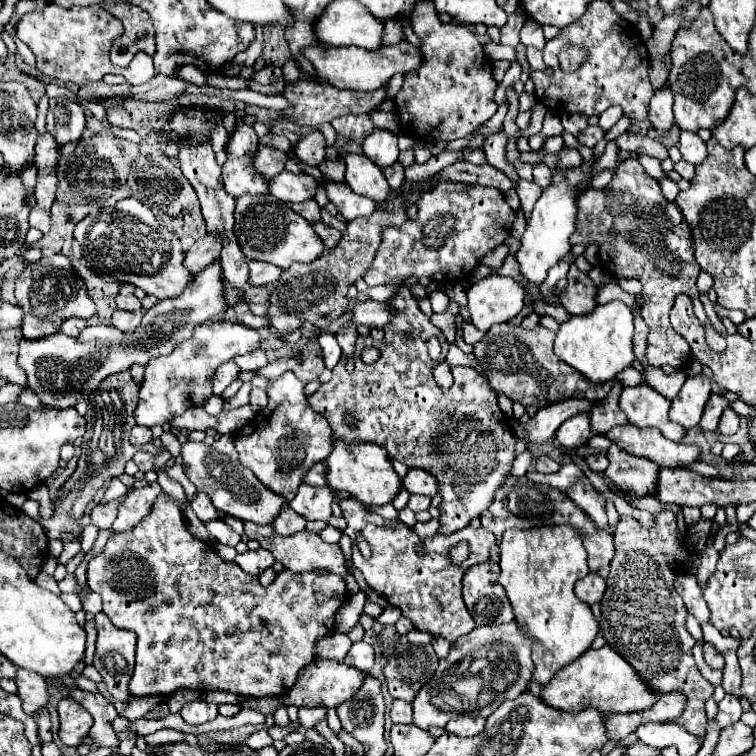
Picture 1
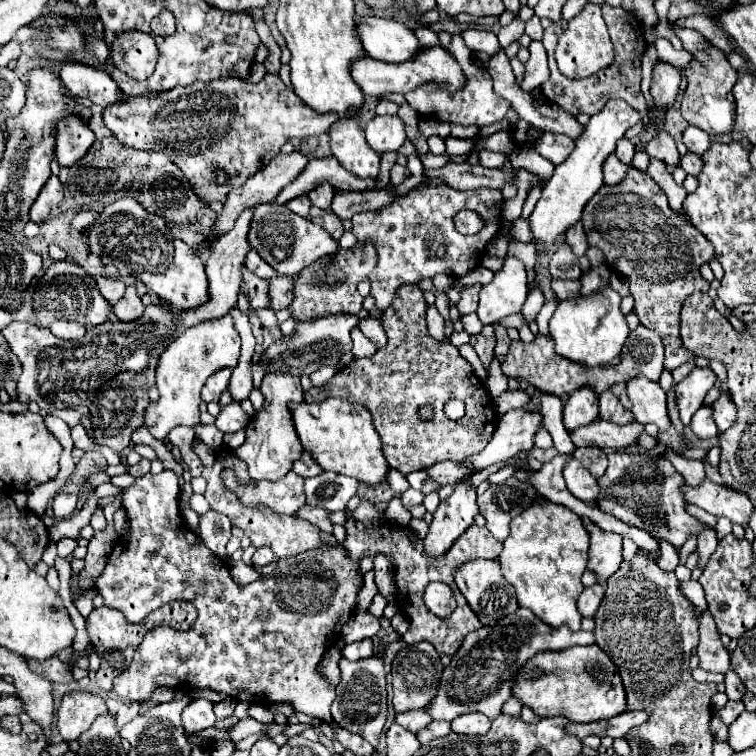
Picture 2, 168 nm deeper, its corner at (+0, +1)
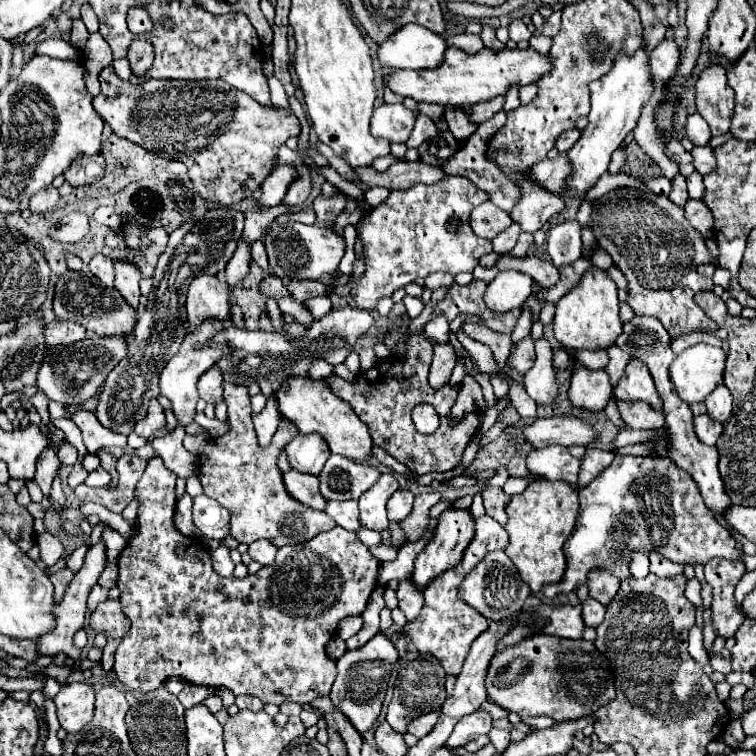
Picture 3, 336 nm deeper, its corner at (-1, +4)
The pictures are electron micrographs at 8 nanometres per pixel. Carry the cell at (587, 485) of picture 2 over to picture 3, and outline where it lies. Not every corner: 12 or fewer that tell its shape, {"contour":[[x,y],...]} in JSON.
{"contour":[[561,445],[533,449],[527,471],[577,485],[581,461]]}

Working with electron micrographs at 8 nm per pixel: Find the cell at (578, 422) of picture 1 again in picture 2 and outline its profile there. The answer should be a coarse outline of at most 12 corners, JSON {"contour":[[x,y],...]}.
{"contour":[[578,388],[564,404],[564,426],[598,420],[598,398]]}

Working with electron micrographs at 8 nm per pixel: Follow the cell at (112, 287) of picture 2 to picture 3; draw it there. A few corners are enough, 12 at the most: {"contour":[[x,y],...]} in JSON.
{"contour":[[105,255],[89,261],[89,271],[105,285],[113,285],[113,261]]}

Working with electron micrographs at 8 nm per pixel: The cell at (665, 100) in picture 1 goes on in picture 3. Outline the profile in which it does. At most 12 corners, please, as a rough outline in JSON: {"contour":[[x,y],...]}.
{"contour":[[663,39],[651,51],[651,69],[663,85],[679,61],[679,47]]}

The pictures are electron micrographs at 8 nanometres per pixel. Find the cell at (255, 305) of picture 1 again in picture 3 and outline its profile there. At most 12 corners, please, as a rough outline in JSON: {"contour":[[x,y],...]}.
{"contour":[[321,281],[287,283],[291,297],[301,303],[327,295],[329,287]]}

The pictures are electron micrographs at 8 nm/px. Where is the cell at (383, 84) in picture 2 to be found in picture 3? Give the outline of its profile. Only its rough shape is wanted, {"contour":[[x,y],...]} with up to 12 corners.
{"contour":[[535,49],[465,53],[435,71],[393,71],[415,101],[475,105],[551,71]]}

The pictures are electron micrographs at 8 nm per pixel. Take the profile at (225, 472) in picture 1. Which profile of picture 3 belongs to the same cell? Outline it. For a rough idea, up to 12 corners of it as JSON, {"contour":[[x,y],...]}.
{"contour":[[295,469],[283,473],[287,491],[323,511],[319,479]]}

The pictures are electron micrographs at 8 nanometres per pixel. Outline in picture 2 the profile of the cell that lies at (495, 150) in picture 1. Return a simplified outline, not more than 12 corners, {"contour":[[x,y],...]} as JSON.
{"contour":[[446,138],[448,154],[468,154],[484,138]]}

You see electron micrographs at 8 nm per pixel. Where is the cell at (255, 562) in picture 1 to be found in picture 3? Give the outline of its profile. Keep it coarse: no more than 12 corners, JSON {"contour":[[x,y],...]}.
{"contour":[[263,539],[249,545],[249,555],[261,565],[275,561],[277,547]]}

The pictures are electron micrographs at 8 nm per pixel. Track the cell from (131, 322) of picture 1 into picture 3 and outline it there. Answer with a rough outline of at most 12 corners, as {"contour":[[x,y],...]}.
{"contour":[[115,261],[115,287],[131,307],[139,305],[141,271]]}

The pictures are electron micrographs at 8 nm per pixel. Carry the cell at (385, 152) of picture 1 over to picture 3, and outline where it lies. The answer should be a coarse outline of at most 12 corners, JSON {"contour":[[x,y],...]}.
{"contour":[[403,103],[381,105],[371,133],[391,143],[405,143],[415,113]]}

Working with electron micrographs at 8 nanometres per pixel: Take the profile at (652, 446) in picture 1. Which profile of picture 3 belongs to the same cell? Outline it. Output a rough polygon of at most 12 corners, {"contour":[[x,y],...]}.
{"contour":[[547,417],[525,425],[535,449],[587,445],[591,425],[577,417]]}

